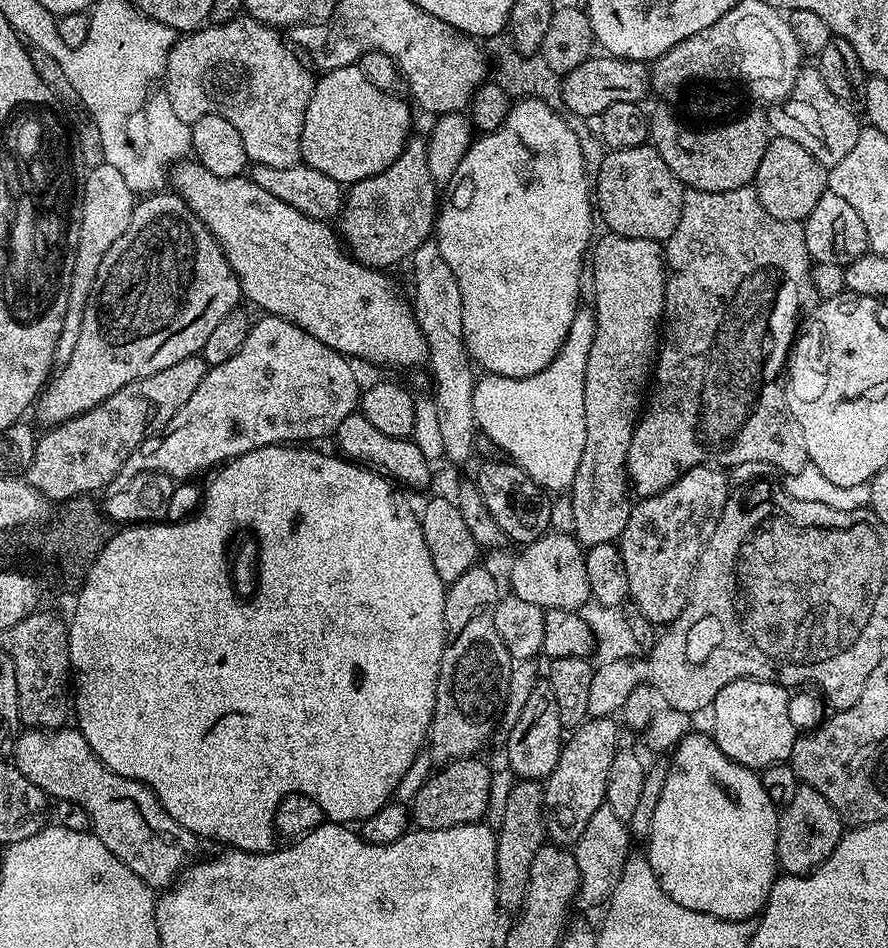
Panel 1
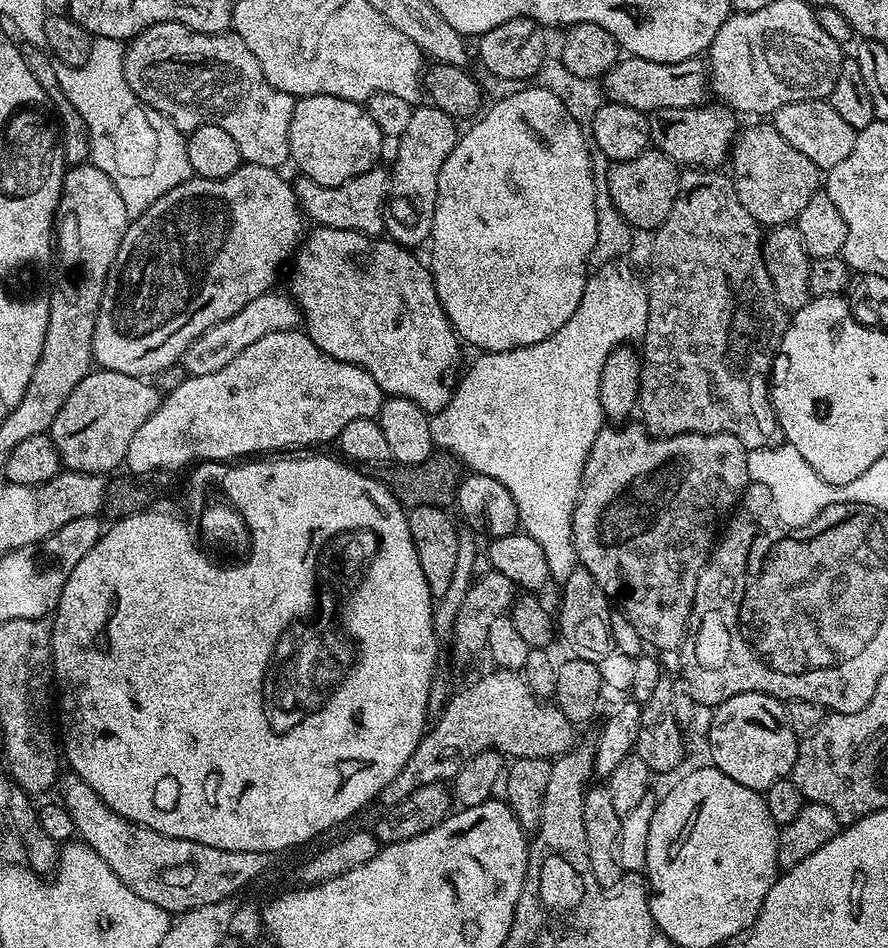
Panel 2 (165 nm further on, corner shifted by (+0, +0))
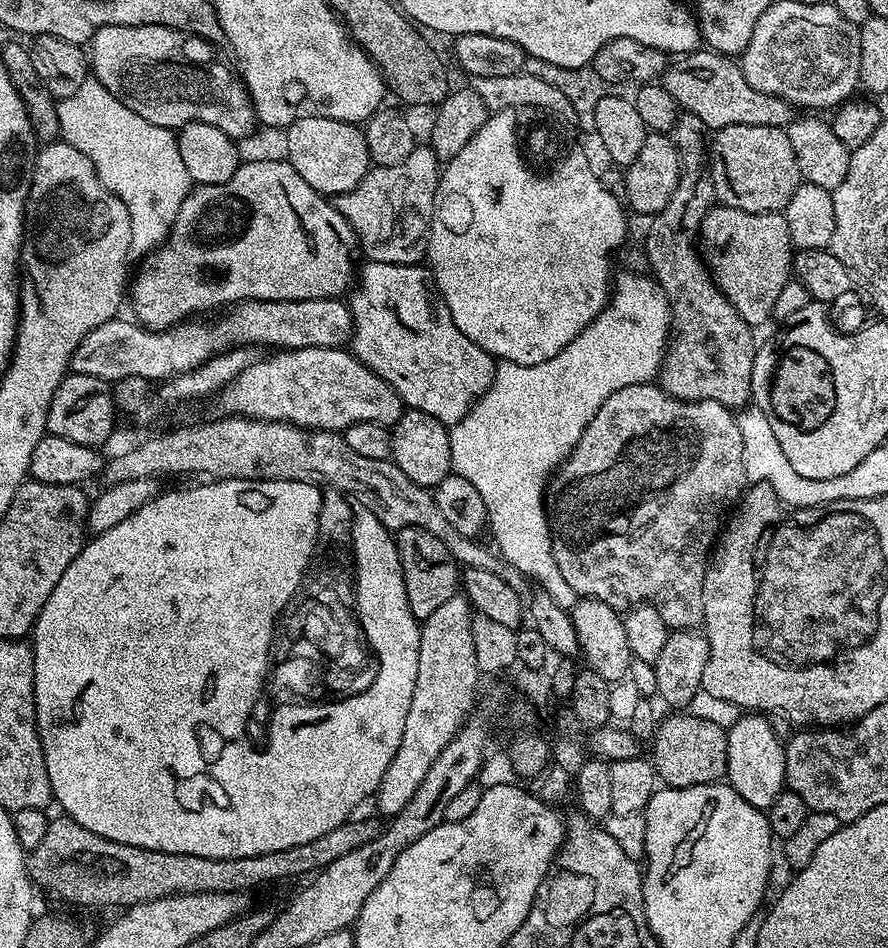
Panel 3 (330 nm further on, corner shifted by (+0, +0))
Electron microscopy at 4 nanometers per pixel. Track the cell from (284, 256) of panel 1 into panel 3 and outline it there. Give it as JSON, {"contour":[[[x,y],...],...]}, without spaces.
{"contour":[[[368,260],[364,262],[361,268],[359,265],[358,279],[351,289],[350,297],[351,296],[352,334],[350,337],[350,351],[352,355],[360,359],[371,372],[378,374],[378,378],[385,380],[385,382],[400,395],[400,399],[404,401],[405,405],[407,405],[411,411],[425,412],[426,414],[430,414],[430,418],[438,418],[438,422],[451,426],[457,424],[457,422],[471,410],[472,405],[479,400],[481,394],[492,385],[496,375],[494,357],[486,350],[482,350],[474,342],[470,342],[470,338],[466,338],[466,334],[462,334],[462,330],[458,330],[458,326],[454,326],[446,302],[441,298],[440,293],[434,290],[434,281],[427,267],[421,266],[420,264],[387,264],[386,262]]]}

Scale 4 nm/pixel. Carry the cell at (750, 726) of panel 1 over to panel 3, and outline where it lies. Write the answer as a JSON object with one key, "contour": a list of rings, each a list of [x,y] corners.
{"contour":[[[740,714],[726,731],[727,783],[731,784],[732,789],[742,798],[746,798],[750,806],[767,810],[774,798],[778,798],[778,794],[786,788],[785,741],[780,740],[774,730],[770,730],[770,722],[764,714]]]}

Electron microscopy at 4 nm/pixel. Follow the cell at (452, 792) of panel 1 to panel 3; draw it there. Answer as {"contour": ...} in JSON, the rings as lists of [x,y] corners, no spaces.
{"contour":[[[60,814],[49,819],[46,826],[46,835],[42,838],[42,842],[38,842],[36,849],[27,853],[28,876],[31,878],[33,885],[37,889],[49,888],[54,895],[60,900],[65,900],[68,904],[85,904],[88,908],[112,908],[115,904],[119,906],[131,906],[141,904],[147,900],[154,898],[166,898],[167,896],[181,896],[182,894],[198,894],[199,892],[248,892],[252,888],[260,888],[263,884],[272,884],[275,880],[296,880],[299,876],[307,877],[309,874],[321,872],[326,866],[330,866],[330,862],[338,862],[338,858],[342,858],[342,854],[350,854],[350,850],[358,850],[358,846],[366,846],[366,842],[374,842],[374,838],[378,838],[382,831],[382,824],[379,819],[376,820],[356,820],[357,818],[349,818],[344,823],[334,826],[334,830],[330,830],[330,834],[322,834],[322,838],[314,838],[311,842],[302,842],[302,846],[290,846],[290,850],[270,850],[270,854],[254,854],[246,858],[222,858],[221,860],[211,860],[210,858],[198,858],[197,856],[187,856],[186,854],[166,854],[165,852],[155,852],[154,850],[146,850],[145,848],[135,848],[134,846],[126,846],[122,842],[110,842],[110,838],[102,838],[102,834],[94,834],[94,830],[86,830],[82,826],[78,826],[78,822],[71,820],[69,816]]]}

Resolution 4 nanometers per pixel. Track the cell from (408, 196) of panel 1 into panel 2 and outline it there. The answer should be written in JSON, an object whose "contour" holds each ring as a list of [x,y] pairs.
{"contour":[[[431,106],[413,107],[410,123],[406,125],[406,134],[398,138],[400,149],[396,152],[396,161],[390,164],[390,188],[395,195],[389,199],[386,205],[386,232],[397,244],[406,249],[419,249],[419,244],[429,239],[432,235],[432,223],[434,222],[434,206],[438,194],[438,174],[450,154],[454,150],[458,139],[457,121],[447,116],[442,110]]]}

